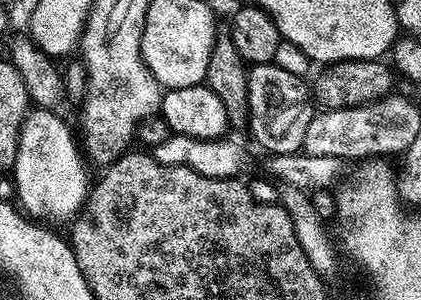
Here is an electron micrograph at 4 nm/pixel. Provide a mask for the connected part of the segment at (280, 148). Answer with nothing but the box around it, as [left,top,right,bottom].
[248,63,314,156]

